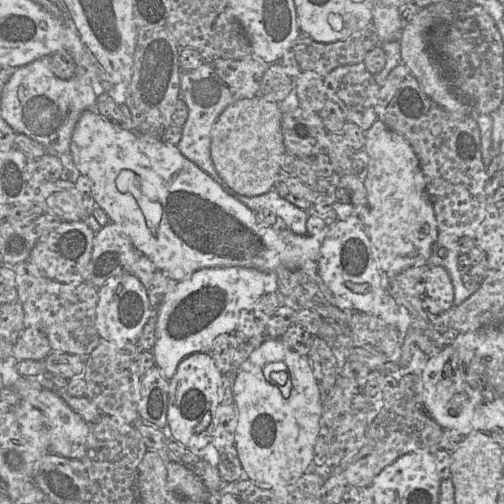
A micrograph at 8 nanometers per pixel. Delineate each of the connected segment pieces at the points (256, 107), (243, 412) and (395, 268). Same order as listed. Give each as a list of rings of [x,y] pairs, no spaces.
[[[258,94],[229,105],[216,120],[211,158],[219,177],[235,193],[253,197],[273,189],[287,152],[281,129],[282,114],[277,102]]]
[[[280,338],[266,340],[238,368],[232,390],[238,409],[234,445],[247,478],[263,488],[295,483],[313,460],[322,415],[321,391],[308,356],[288,348]]]
[[[376,119],[365,131],[365,150],[368,155],[365,175],[333,174],[330,188],[325,194],[331,198],[332,210],[338,219],[354,219],[365,229],[374,248],[379,270],[384,276],[393,277],[406,268],[426,264],[437,239],[438,225],[418,157],[408,141]]]

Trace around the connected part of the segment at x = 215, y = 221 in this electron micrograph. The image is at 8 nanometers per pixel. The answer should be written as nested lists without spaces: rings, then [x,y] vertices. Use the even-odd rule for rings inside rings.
[[[86,110],[73,131],[70,154],[80,174],[91,180],[96,205],[106,212],[113,223],[120,226],[139,252],[176,281],[202,269],[231,266],[256,268],[265,272],[274,272],[279,267],[301,268],[309,275],[317,273],[319,252],[327,228],[316,234],[297,235],[286,227],[263,225],[257,220],[254,211],[229,195],[210,175],[186,158],[177,145],[166,144],[158,138],[141,137],[117,127],[96,110]],[[122,171],[129,171],[133,175],[138,191],[161,204],[161,221],[155,233],[148,228],[134,196],[118,190],[116,178]]]

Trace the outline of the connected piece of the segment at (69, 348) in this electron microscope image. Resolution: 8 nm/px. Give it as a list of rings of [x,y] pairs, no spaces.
[[[29,258],[15,266],[17,300],[21,303],[25,327],[43,331],[52,350],[87,356],[99,343],[96,329],[98,288],[89,282],[55,282],[41,275]]]

